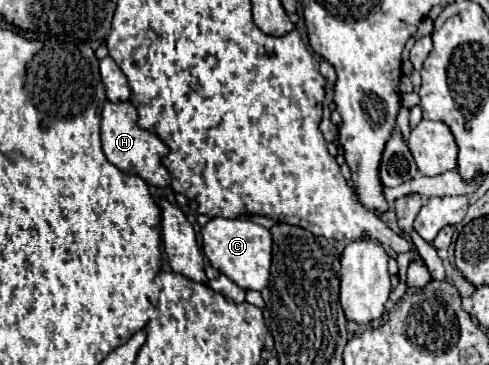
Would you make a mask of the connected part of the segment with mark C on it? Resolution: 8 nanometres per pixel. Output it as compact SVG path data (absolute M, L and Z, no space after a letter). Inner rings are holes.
M211 219L201 229L203 253L215 269L235 281L241 289L261 291L269 281L271 267L271 233L269 229L243 219Z

